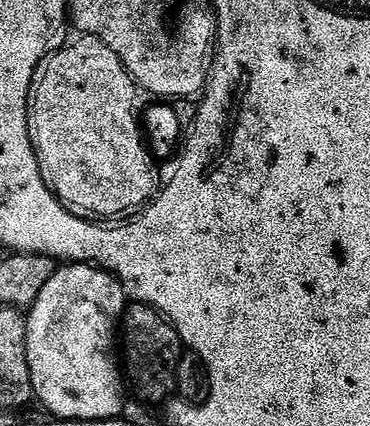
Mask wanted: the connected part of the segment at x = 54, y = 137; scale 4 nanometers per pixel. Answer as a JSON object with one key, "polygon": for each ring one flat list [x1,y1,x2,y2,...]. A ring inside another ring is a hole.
{"polygon":[[87,35,76,40,80,41,74,42,75,40,73,40,71,43,65,44,64,48,59,49,57,53,51,53,50,56,45,57,43,63,34,71,34,79,28,96,28,134,30,135,30,143,34,147,34,155,38,159,38,171,42,175,48,190,56,196,56,200,65,209,71,209,73,213,85,219,120,217,123,213,132,212,132,214,135,214,137,211,143,210,153,200,158,189,156,169,152,166,154,158,148,151,142,132,142,113,139,108,136,110,137,83,126,71,122,59,118,59,118,55,114,55,114,51,110,51,110,47,106,47,106,43,102,43,96,37]]}

